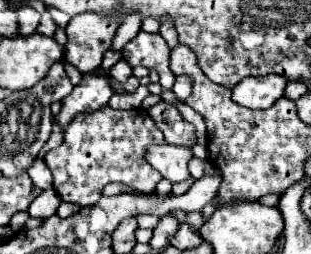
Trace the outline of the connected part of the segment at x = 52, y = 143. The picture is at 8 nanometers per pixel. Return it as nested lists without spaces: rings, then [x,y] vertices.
[[[53,121],[53,128],[52,128],[52,133],[46,142],[45,146],[40,150],[39,152],[39,158],[44,158],[45,154],[52,150],[53,148],[59,147],[64,139],[64,131],[61,130],[60,126],[58,124],[55,124],[55,121]]]

